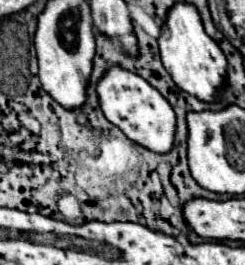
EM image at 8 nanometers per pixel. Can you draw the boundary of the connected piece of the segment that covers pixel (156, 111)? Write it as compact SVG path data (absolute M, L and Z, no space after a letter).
M115 64L107 68L99 78L97 96L105 118L115 124L127 138L153 152L169 152L173 148L175 112L169 102L147 80Z

